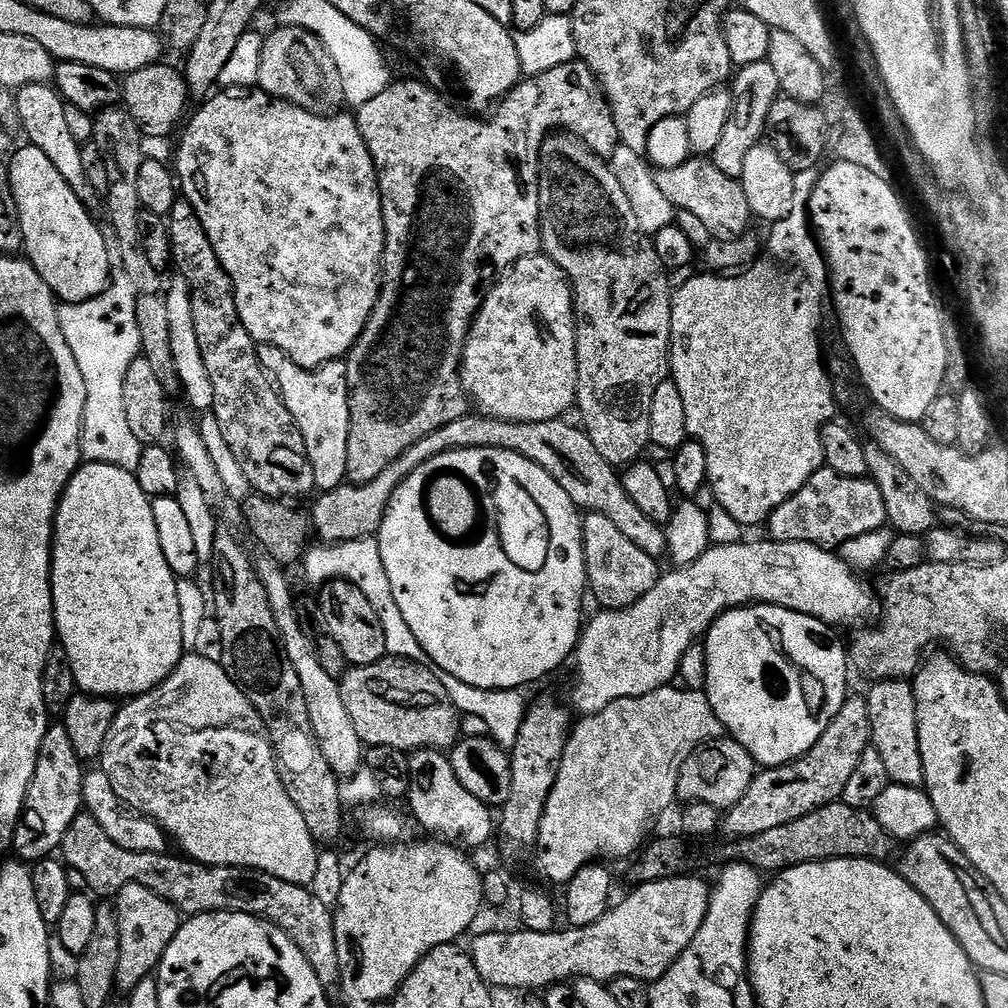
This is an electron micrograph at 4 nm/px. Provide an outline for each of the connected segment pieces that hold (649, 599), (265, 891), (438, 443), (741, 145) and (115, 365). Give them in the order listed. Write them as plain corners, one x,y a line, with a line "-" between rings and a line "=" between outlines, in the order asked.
764,538
761,544
741,542
709,546
702,558
698,558
698,562
677,567
672,571
676,572
665,571
654,590
634,602
634,606
597,611
597,616
589,624
587,621
583,625
580,642
574,653
576,685
572,688
573,705
571,704
577,713
580,711
581,717
598,714
616,700
634,698
669,687
677,679
682,658
707,633
720,613
727,612
729,608
773,604
813,616
815,620
829,626
860,626
872,612
872,592
855,576
857,573
853,565
847,564
835,551
810,542
780,542
=
87,814
74,818
62,845
64,863
83,874
89,889
97,897
112,898
122,890
122,886
137,884
166,898
166,902
174,905
185,917
207,912
245,912
259,916
276,924
297,944
325,986
339,981
334,912
329,901
327,904
322,897
315,896
311,887
295,885
253,868
204,865
180,854
172,855
122,850
118,842
110,842
110,838
106,838
106,830
102,830
102,826
=
476,410
469,411
468,415
454,418
454,422
446,422
446,426
434,430
434,434
426,434
426,438
414,442
414,446
410,446
406,454
390,462
390,466
386,466
386,470
382,470
378,478
365,484
345,482
339,488
317,495
316,505
310,508
310,523
315,535
320,535
319,539
325,544
341,544
375,537
380,531
394,490
398,490
398,486
402,486
404,479
414,474
418,466
447,452
481,448
506,450
532,460
542,466
542,470
546,470
546,474
550,474
550,478
554,478
554,482
558,482
558,486
566,490
566,494
570,494
577,509
585,513
606,514
606,518
610,518
610,522
614,522
614,526
618,526
618,530
622,530
622,534
626,534
626,538
630,538
634,546
646,550
646,554
651,556
663,557
666,552
664,528
646,514
642,514
638,506
634,506
630,494
626,494
624,489
621,473
610,462
606,462
602,454
598,454
598,449
594,442
590,442
583,427
576,425
575,428
566,421
567,419
561,418
546,422
510,422
485,416
=
767,60
754,62
754,66
739,69
731,81
730,91
733,98
732,114
730,122
726,124
726,130
722,132
722,142
716,147
714,163
722,173
740,178
743,174
746,154
765,139
770,110
774,102
781,99
782,93
778,74
774,74
774,66
=
116,275
111,277
104,292
93,300
81,304
61,303
58,307
58,322
74,354
74,362
78,362
78,370
82,370
82,382
86,382
84,432
80,435
83,459
93,464
118,466
135,473
145,445
134,438
130,430
126,406
122,402
122,382
126,382
126,370
130,370
130,362
141,355
140,331
138,318
134,314
134,285
128,276

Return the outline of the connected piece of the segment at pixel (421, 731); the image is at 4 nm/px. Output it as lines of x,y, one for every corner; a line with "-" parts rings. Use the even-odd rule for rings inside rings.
385,658
370,666
349,667
344,673
340,689
346,710
350,710
358,738
369,749
390,746
411,754
422,748
456,747
462,736
461,713
448,693
447,683
431,667
424,666
414,660

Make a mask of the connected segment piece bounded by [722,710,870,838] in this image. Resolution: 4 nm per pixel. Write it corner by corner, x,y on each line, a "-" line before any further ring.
841,712
838,723
832,723
827,736
819,740
805,756
801,756
793,764
764,768
754,777
750,790
746,790
742,799
723,813
723,835
741,838
765,834
768,830
785,826
822,806
837,803
843,797
846,782
850,782
850,774
854,774
862,754
870,746
869,729
852,729
850,712

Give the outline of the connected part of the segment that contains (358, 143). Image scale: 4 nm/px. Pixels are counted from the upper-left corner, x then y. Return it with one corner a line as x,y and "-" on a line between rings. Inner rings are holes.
252,90
247,94
216,95
209,95
201,103
205,104
193,114
192,121
180,140
180,149
176,152
174,173
183,199
194,206
210,238
210,246
214,246
214,254
218,254
218,262
226,270
232,289
236,291
236,305
242,318
242,326
246,326
257,345
273,344
278,351
284,352
280,354
303,368
318,369
323,364
344,360
358,342
362,330
368,325
368,319
372,317
374,306
380,300
384,258
384,215
380,177
376,174
370,150
356,125
356,117
352,114
310,114
310,110
302,110
290,102
267,96
259,90

